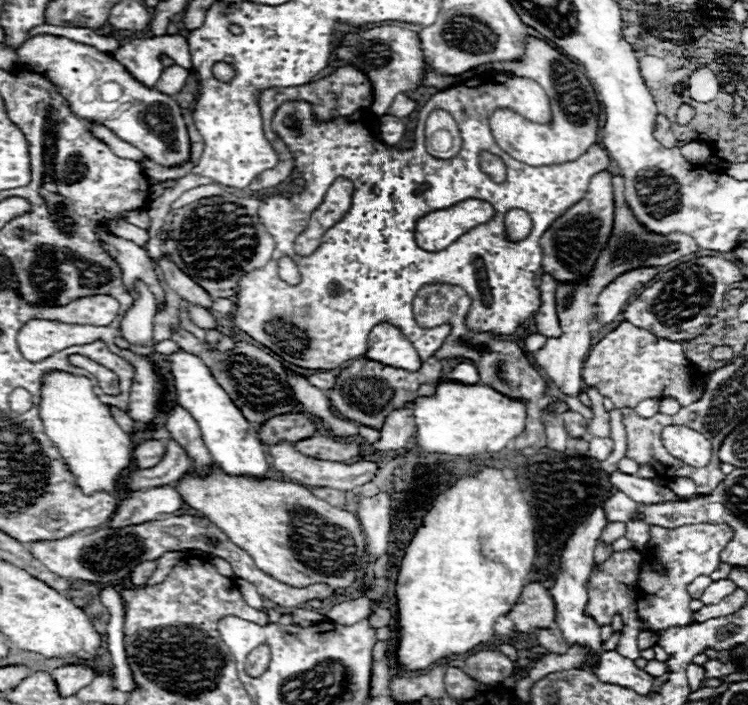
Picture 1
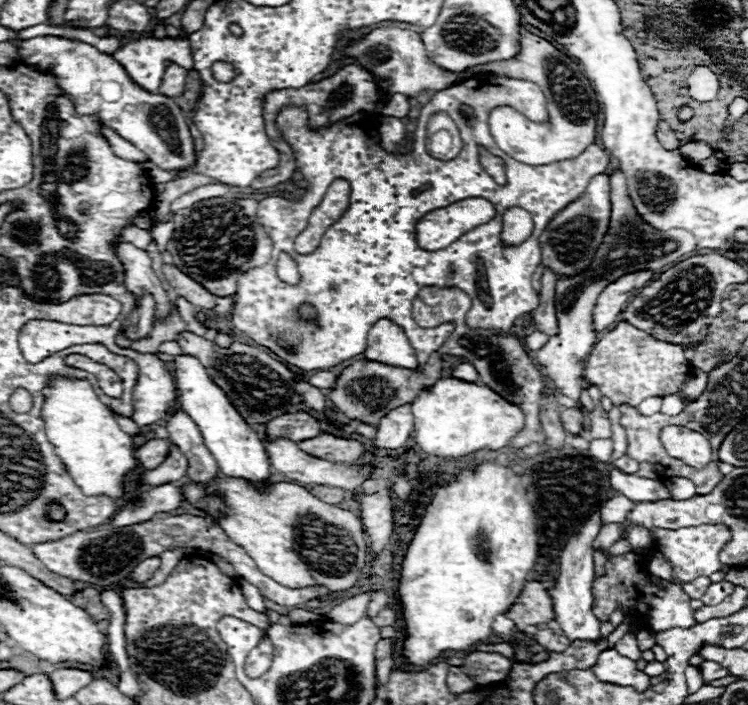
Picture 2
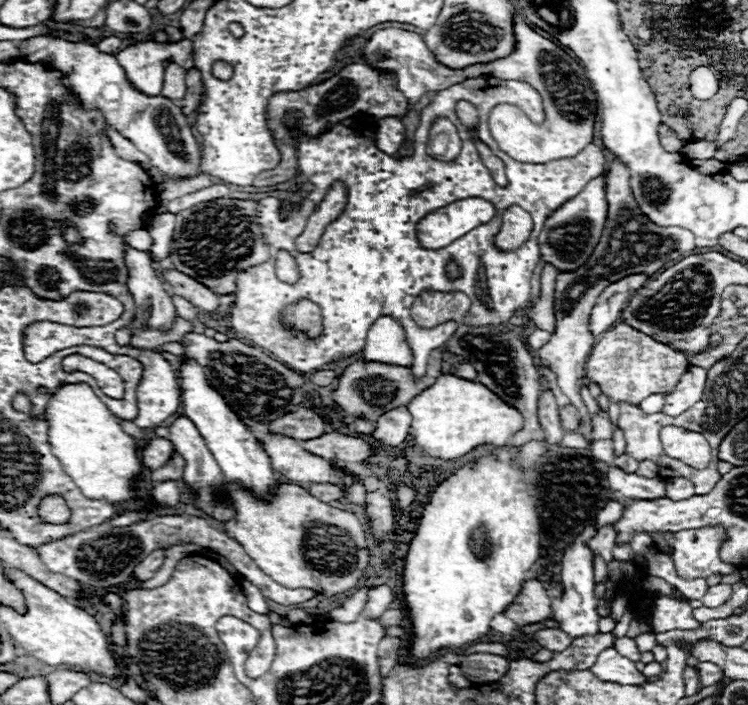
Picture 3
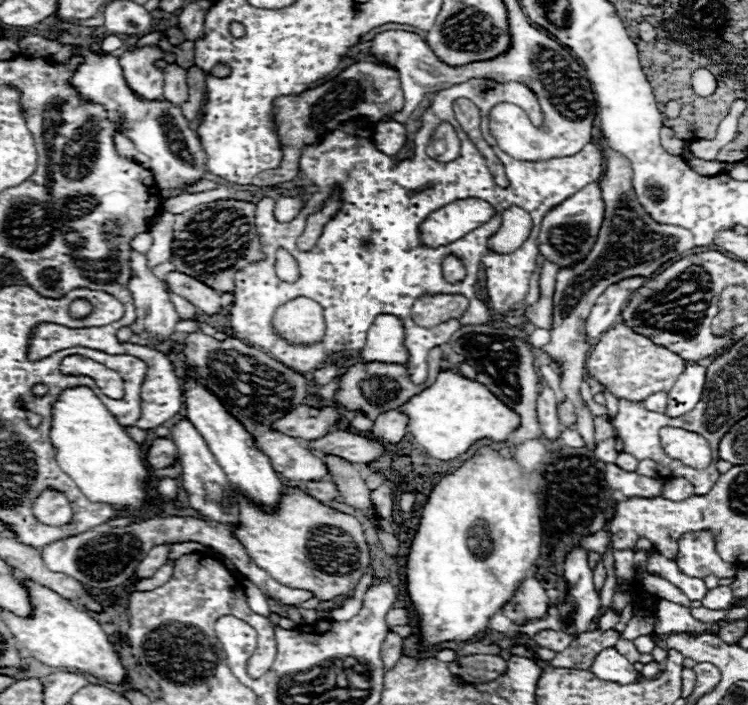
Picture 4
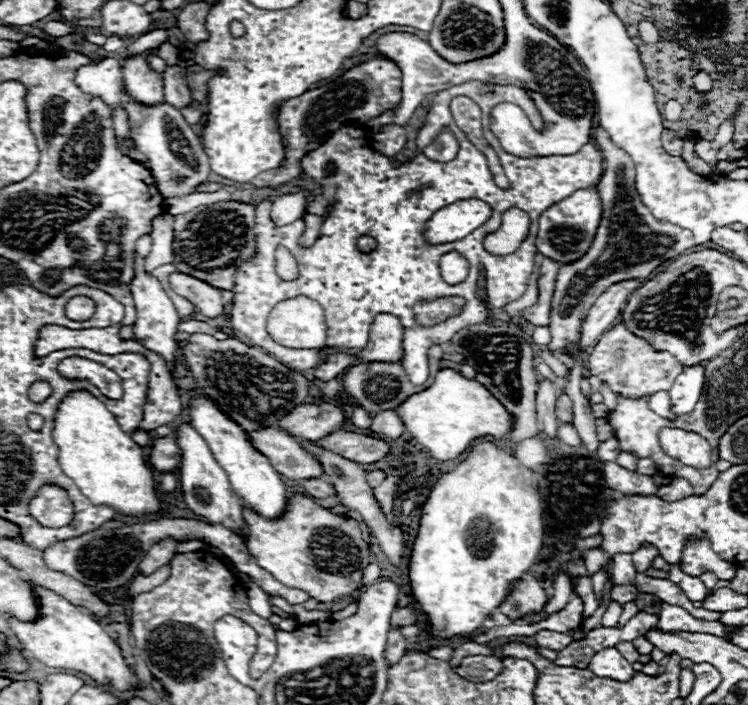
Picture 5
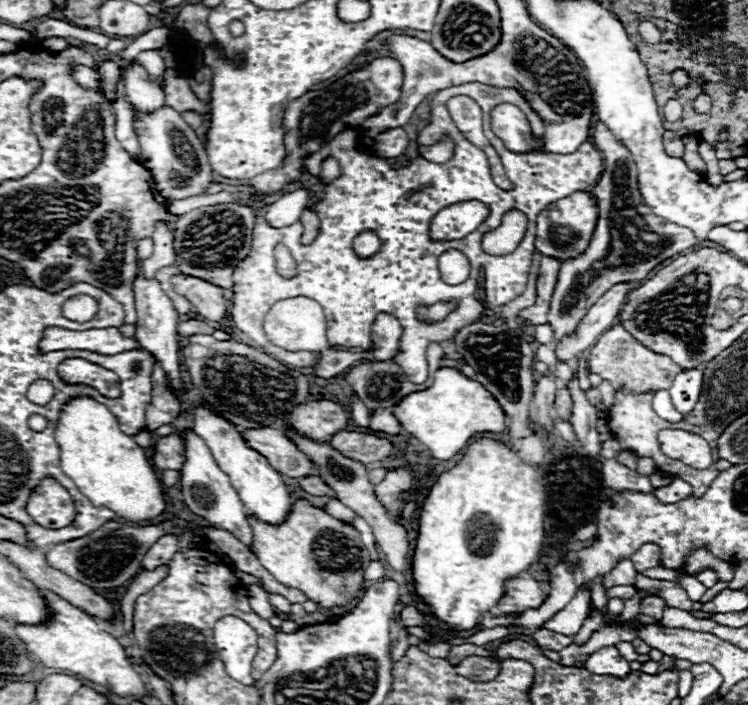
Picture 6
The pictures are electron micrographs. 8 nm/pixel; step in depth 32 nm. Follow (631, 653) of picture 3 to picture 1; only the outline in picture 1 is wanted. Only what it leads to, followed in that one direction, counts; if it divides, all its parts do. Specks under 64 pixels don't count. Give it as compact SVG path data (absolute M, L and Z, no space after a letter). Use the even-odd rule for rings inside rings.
M696 524L682 526L678 528L662 528L662 526L650 526L650 540L642 550L630 548L624 552L612 552L612 556L604 564L594 564L592 576L588 580L588 604L584 612L596 620L596 624L602 628L606 624L612 624L612 616L620 614L624 622L624 632L618 640L616 650L630 658L636 660L640 658L638 650L638 634L644 630L666 630L672 626L690 626L694 622L692 610L690 610L690 594L688 594L688 584L702 576L702 574L712 574L718 564L720 564L720 552L726 548L726 544L732 540L732 528L726 524ZM652 564L658 564L664 572L656 572Z

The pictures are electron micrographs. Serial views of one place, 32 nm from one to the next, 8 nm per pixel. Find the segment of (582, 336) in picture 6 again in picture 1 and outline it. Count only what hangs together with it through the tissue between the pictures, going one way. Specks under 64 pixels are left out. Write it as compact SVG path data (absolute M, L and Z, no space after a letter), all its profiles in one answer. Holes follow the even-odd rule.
M634 268L624 272L624 276L618 276L608 284L596 302L596 320L600 326L606 326L612 322L626 306L630 296L634 296L638 290L646 286L646 282L654 280L658 274L658 268Z

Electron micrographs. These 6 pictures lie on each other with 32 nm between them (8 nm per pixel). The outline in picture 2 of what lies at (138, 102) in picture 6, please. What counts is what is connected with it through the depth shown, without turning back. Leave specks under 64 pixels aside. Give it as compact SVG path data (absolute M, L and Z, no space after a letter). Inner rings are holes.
M170 38L134 40L118 48L112 56L126 68L128 76L148 92L158 92L166 68L164 60L172 60L186 70L194 66L190 42L170 42Z

